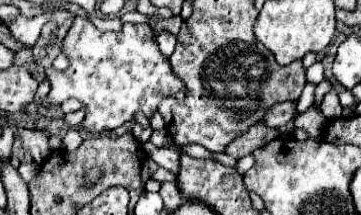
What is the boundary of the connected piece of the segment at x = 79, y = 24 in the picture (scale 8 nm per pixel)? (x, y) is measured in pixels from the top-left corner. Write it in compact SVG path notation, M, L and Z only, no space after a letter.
M77 16L63 40L61 52L69 58L69 68L63 72L55 72L55 70L45 72L51 82L51 92L49 92L47 100L49 100L49 104L55 104L55 106L69 98L83 102L85 120L81 126L89 132L115 130L117 126L123 126L125 122L133 122L137 112L151 118L157 112L159 102L167 96L175 96L175 100L179 100L179 102L185 100L183 80L179 80L179 76L175 76L175 72L169 64L169 58L165 58L161 54L149 24L125 24L121 28L121 32L101 32L89 20Z

